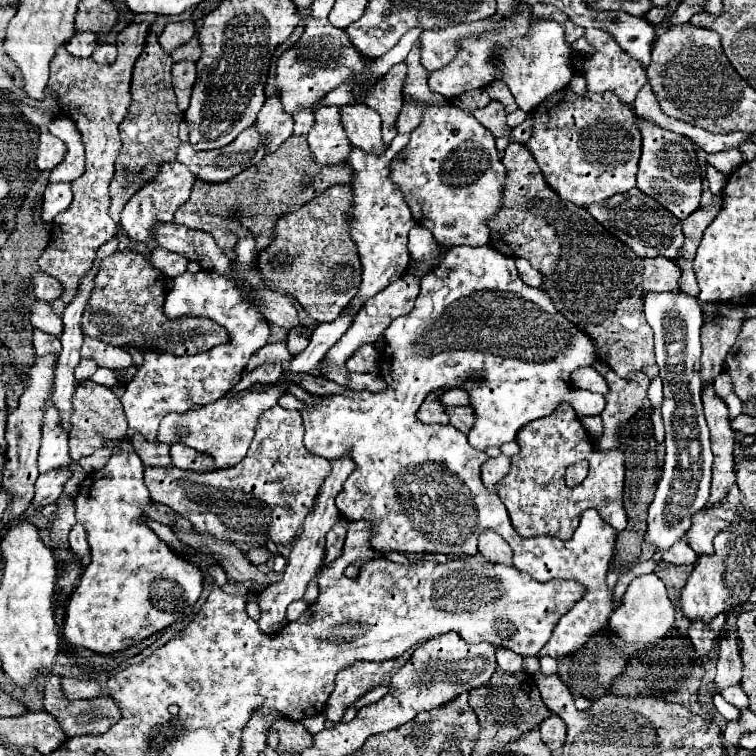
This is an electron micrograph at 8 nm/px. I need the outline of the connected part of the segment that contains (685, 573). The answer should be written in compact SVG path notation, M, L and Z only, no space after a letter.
M667 565L667 567L657 567L655 569L659 579L667 585L667 591L669 591L669 599L671 601L677 601L679 595L681 595L681 589L685 587L693 567L685 567L685 565Z

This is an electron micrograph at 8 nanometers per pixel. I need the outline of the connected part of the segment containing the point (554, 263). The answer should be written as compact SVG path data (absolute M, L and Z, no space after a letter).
M511 141L507 151L503 153L503 165L507 169L507 185L505 185L505 201L503 209L489 221L491 225L491 245L509 257L525 257L537 271L543 273L543 287L547 295L555 301L557 309L573 321L581 331L593 337L599 349L599 361L611 365L611 369L623 377L631 379L637 373L645 373L649 379L659 375L659 367L655 365L653 353L653 337L651 327L643 317L643 299L651 291L671 291L679 293L681 269L667 257L641 259L623 245L615 235L611 235L589 211L563 201L545 181L539 165L535 163L527 145Z

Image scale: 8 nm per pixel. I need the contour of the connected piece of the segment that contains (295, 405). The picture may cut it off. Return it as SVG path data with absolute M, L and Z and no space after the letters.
M287 392L281 396L278 403L281 407L289 410L301 410L305 409L304 404L299 401L293 394Z

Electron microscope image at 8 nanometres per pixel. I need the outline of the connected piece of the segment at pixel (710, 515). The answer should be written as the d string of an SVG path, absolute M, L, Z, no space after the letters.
M735 485L735 489L731 489L727 501L723 501L723 505L719 505L719 509L707 509L705 507L691 519L691 529L687 531L687 541L693 547L693 551L713 551L713 537L719 533L719 529L727 529L729 525L739 521L739 511L737 511L737 505L735 505L741 499L739 495L741 495L741 491Z

